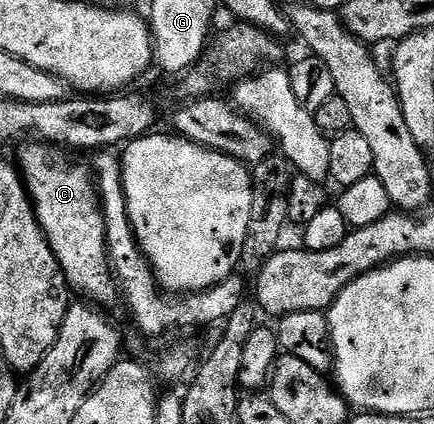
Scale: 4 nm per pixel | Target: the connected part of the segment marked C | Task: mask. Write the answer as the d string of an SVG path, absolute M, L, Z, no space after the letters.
M29 142L21 152L19 171L25 182L25 190L33 201L33 212L39 226L59 262L65 275L65 282L78 297L84 298L94 306L109 310L113 303L118 303L119 289L117 277L113 275L109 264L109 247L105 237L105 213L101 210L101 198L97 191L94 173L85 164L72 164L60 147L44 142Z

